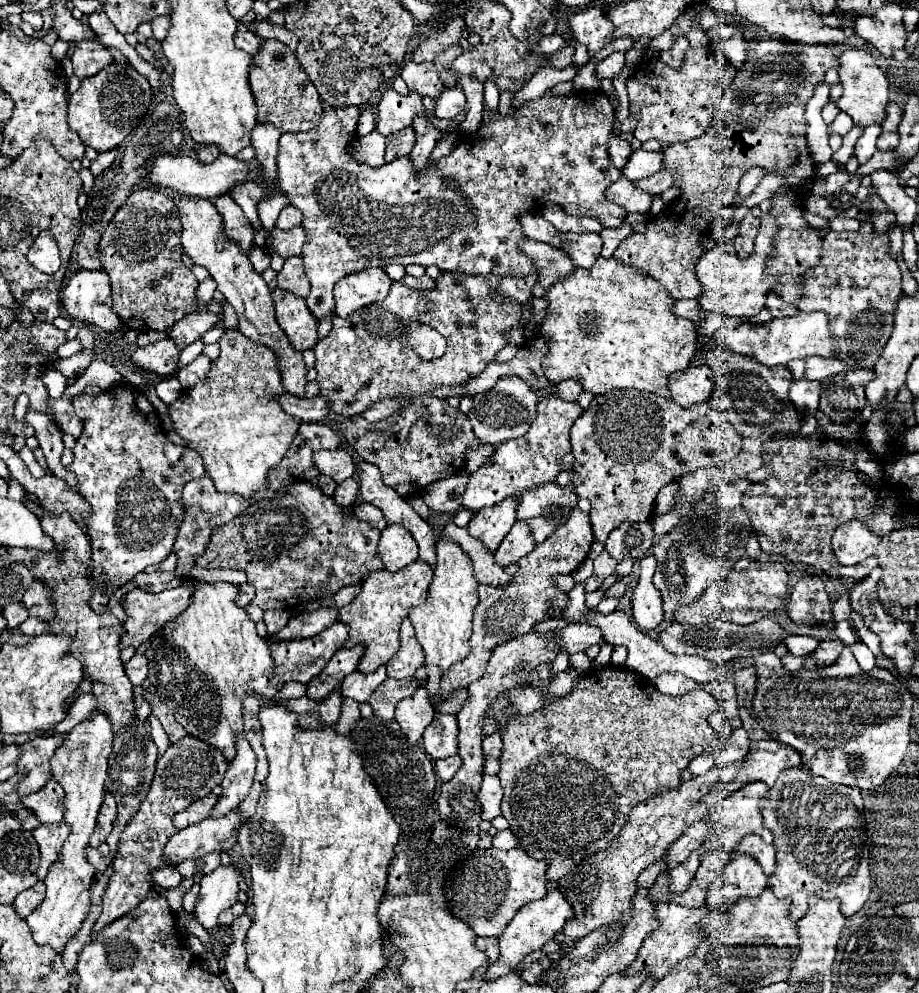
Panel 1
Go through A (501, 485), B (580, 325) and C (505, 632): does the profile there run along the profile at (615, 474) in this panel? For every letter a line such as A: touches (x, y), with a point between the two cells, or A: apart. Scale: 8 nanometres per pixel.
A: touches (570, 441)
B: touches (635, 389)
C: touches (591, 527)

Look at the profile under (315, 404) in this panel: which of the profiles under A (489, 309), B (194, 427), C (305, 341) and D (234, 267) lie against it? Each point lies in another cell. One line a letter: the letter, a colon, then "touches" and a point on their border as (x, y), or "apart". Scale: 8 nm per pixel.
A: touches (328, 401)
B: touches (286, 411)
C: apart
D: touches (295, 395)

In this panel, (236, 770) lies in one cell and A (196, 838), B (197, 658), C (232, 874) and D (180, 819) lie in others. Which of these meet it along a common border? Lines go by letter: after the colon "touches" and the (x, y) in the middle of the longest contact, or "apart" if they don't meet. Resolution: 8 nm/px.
A: touches (226, 813)
B: touches (234, 743)
C: apart
D: touches (213, 806)

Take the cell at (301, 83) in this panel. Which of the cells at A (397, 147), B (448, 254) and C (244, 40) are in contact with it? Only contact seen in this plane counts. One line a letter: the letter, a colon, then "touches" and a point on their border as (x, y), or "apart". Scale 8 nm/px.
A: apart
B: touches (310, 129)
C: touches (259, 50)

